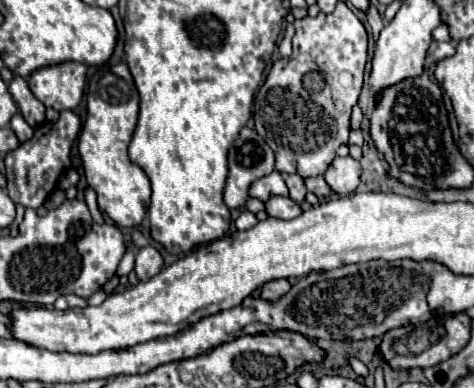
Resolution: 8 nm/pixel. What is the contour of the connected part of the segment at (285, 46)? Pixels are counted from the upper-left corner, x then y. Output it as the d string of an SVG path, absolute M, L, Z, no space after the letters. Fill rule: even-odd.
M288 23L283 36L283 41L279 43L279 53L281 57L289 57L292 54L292 37L295 33L293 24Z

